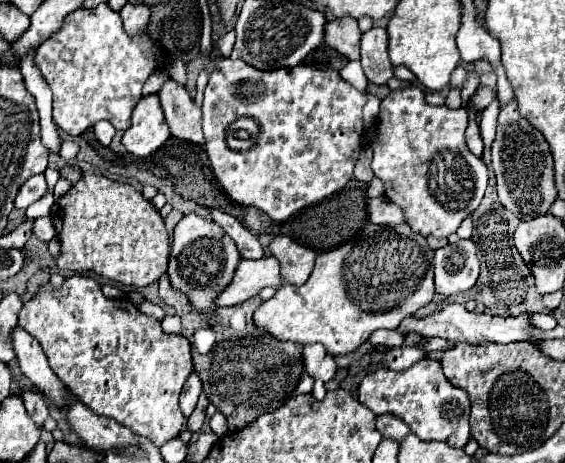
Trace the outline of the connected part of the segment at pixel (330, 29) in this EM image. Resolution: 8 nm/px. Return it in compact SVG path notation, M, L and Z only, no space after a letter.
M341 17L325 25L325 43L347 59L359 59L359 27L353 17Z

